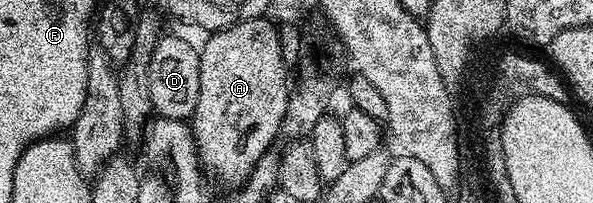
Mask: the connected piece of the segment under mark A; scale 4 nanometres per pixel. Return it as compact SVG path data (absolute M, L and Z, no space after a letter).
M267 16L250 18L235 26L227 26L224 30L214 31L208 37L211 39L199 50L199 95L189 125L202 169L208 175L216 174L223 182L246 182L256 160L256 155L251 154L251 142L271 144L281 134L289 93L289 67L281 60L279 26L269 19Z

